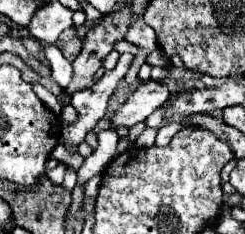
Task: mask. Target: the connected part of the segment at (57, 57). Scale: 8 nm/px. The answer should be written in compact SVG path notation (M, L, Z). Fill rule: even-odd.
M55 44L45 46L45 56L47 56L49 62L51 62L51 76L53 76L53 80L55 80L61 88L65 88L65 86L69 84L69 80L71 80L71 74L73 74L71 62L65 60L65 56L61 54L61 50L59 50Z

